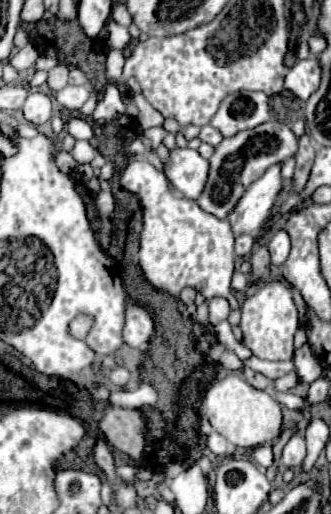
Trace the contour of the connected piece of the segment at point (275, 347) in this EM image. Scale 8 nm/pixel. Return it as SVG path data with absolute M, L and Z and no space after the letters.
M265 281L261 289L245 299L241 305L241 323L243 345L253 351L255 357L267 361L287 361L293 357L293 339L299 331L299 311L293 303L291 289L283 281Z

